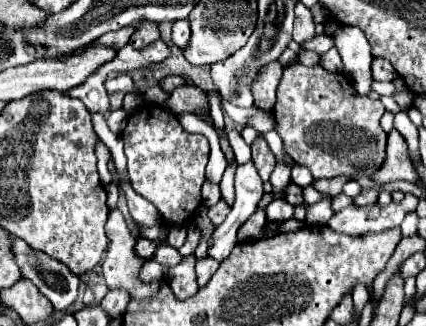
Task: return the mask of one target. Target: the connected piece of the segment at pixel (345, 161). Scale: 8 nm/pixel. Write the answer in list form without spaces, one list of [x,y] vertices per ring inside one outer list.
[[[301,63],[285,67],[273,107],[285,151],[295,163],[305,165],[315,179],[333,179],[337,175],[355,179],[377,173],[385,161],[387,147],[387,133],[379,125],[383,113],[383,103],[355,93],[343,73],[329,73],[321,65],[305,67]]]

